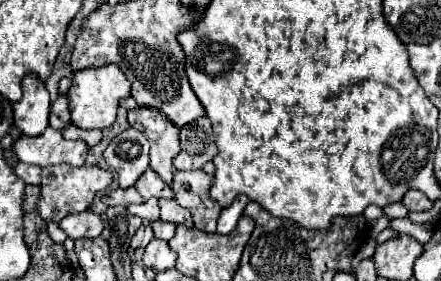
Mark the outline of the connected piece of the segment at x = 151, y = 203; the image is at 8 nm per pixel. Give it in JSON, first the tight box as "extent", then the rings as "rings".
{"extent":[127,199,159,221],"rings":[[[149,199],[149,201],[143,201],[139,205],[129,205],[127,211],[131,211],[133,215],[137,215],[141,219],[147,219],[147,221],[157,221],[159,219],[157,199]]]}

